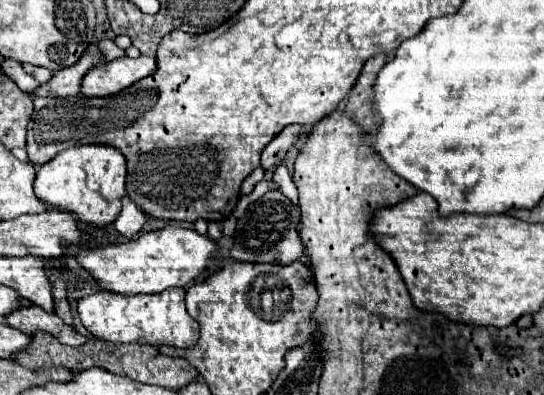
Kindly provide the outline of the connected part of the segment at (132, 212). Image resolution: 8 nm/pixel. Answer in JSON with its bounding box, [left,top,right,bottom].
[114,197,148,237]

